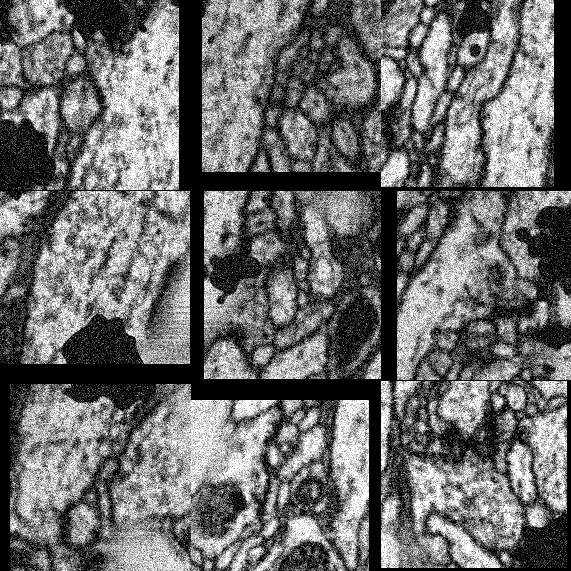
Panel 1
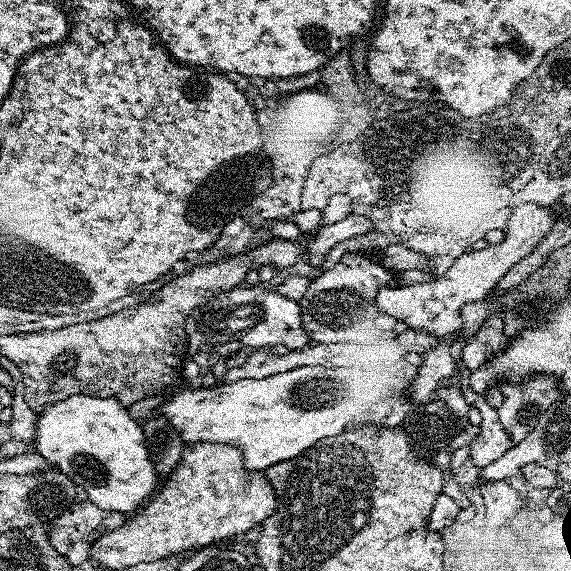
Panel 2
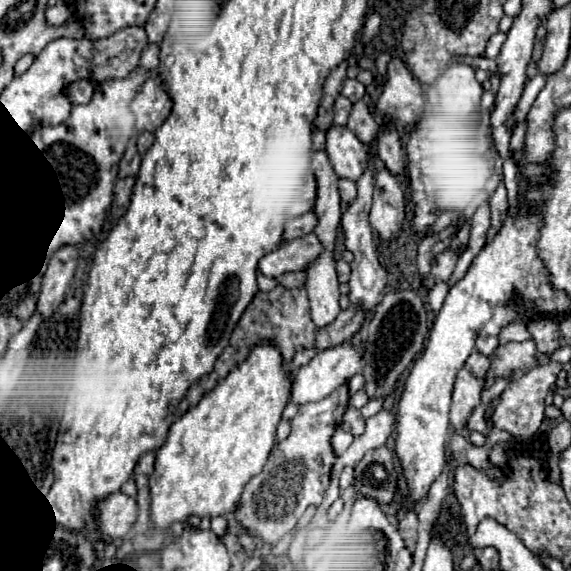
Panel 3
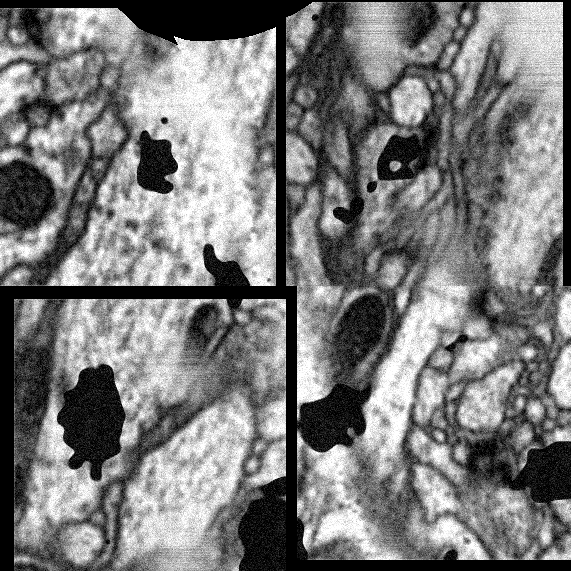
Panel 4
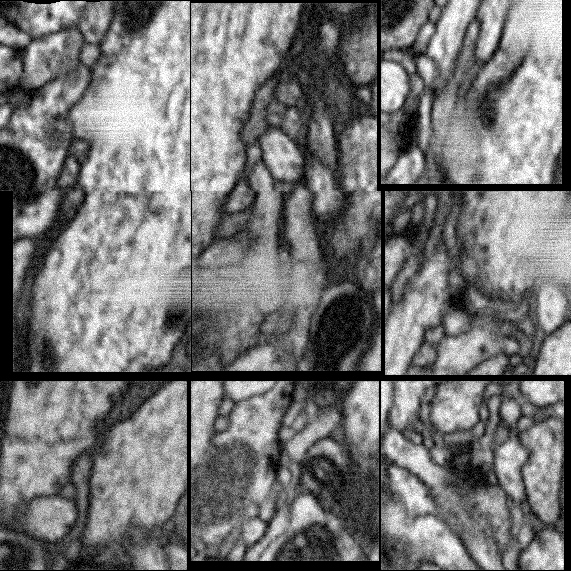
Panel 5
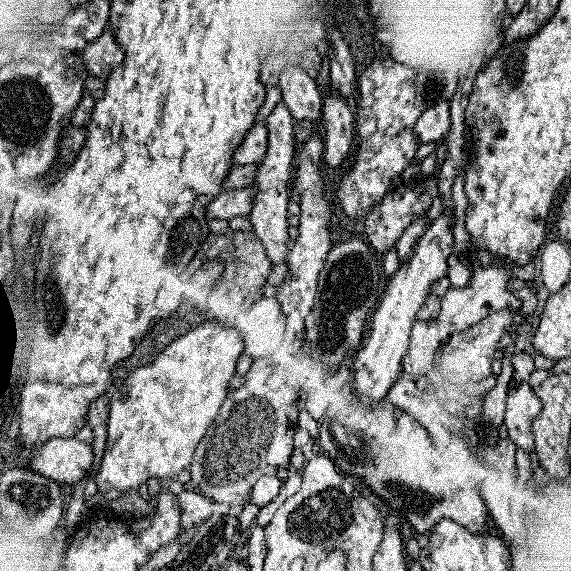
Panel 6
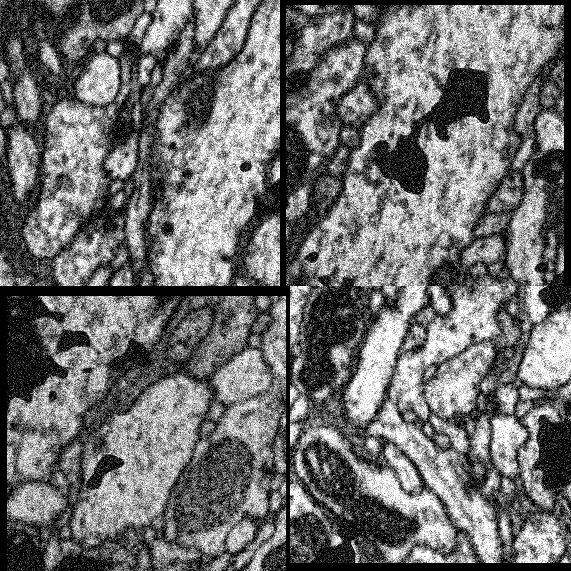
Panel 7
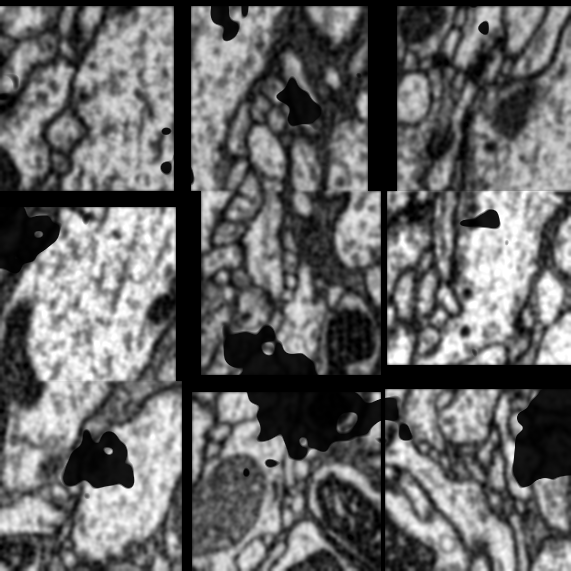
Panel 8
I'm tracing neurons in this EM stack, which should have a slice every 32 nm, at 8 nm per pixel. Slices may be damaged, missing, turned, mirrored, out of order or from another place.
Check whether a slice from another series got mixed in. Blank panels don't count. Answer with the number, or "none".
2

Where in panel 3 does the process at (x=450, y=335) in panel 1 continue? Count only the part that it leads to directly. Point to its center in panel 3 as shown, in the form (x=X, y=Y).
(x=486, y=345)

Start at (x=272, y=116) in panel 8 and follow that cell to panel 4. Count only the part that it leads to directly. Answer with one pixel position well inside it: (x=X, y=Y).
(x=312, y=132)

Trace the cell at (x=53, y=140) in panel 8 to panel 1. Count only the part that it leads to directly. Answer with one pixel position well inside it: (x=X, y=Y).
(x=81, y=106)

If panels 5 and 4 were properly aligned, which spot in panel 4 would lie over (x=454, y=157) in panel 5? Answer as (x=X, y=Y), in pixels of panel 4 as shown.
(x=472, y=175)

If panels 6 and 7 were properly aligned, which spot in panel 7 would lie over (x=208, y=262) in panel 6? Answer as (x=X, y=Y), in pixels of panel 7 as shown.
(x=195, y=313)

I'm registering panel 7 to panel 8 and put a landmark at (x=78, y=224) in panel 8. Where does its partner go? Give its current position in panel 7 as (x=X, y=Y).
(x=363, y=191)

